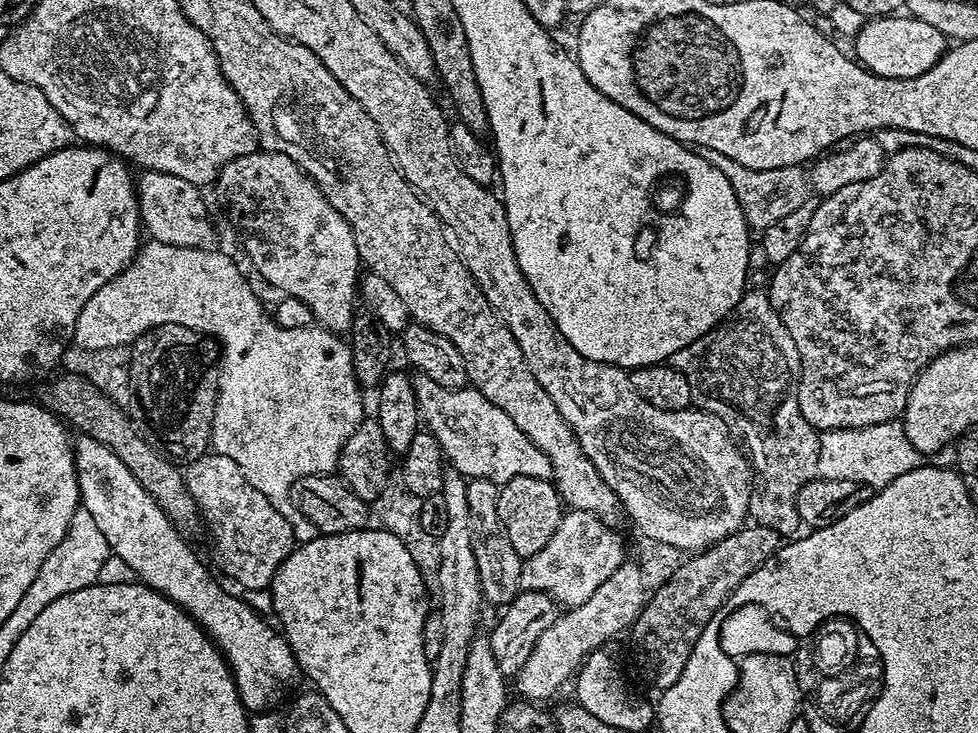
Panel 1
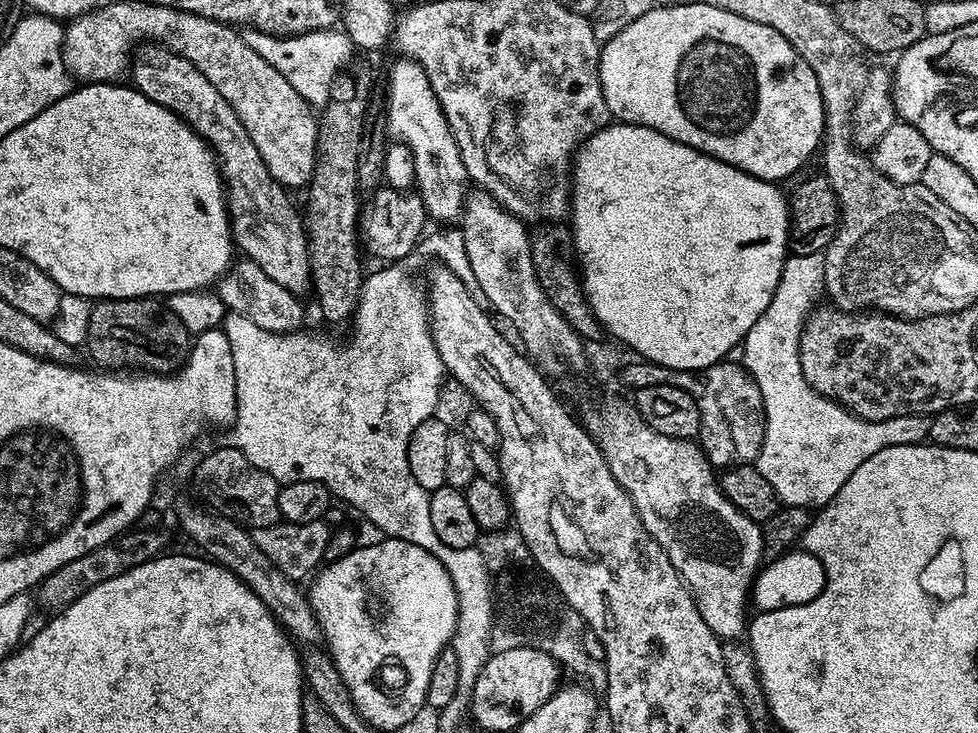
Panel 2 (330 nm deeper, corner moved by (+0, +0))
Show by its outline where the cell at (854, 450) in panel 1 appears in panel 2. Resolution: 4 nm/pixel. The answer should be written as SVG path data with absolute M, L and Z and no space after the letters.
M792 254L784 261L782 278L778 282L778 290L774 290L774 298L770 298L770 306L750 326L742 345L744 360L742 367L748 371L752 383L760 392L760 402L764 410L764 441L762 450L756 455L754 466L770 482L776 499L781 505L789 508L811 509L812 504L823 506L842 490L846 478L866 462L866 458L874 458L882 450L890 446L910 446L923 444L929 439L927 415L899 416L889 420L864 420L854 416L847 408L837 404L830 397L822 395L810 382L806 382L806 374L802 374L802 358L800 357L800 339L808 317L821 303L824 290L824 254Z

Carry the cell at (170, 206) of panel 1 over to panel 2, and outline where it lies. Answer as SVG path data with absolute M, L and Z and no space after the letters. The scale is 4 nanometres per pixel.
M240 258L233 263L223 278L218 281L218 295L228 312L237 312L250 318L250 322L254 322L254 326L262 326L262 330L298 332L305 327L304 304L300 301L303 299L297 293L286 290L286 286L278 286L278 282L274 282L274 278L270 278L270 274L266 274L266 270L262 270L262 266L258 266L250 259Z

